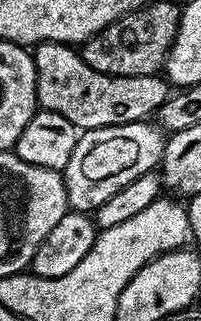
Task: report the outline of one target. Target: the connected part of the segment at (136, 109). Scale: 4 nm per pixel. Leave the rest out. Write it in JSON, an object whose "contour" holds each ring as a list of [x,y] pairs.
{"contour":[[[47,42],[32,49],[37,75],[37,102],[46,112],[63,114],[78,130],[148,121],[171,95],[168,79],[155,76],[99,74],[83,62],[80,51],[68,44]]]}

